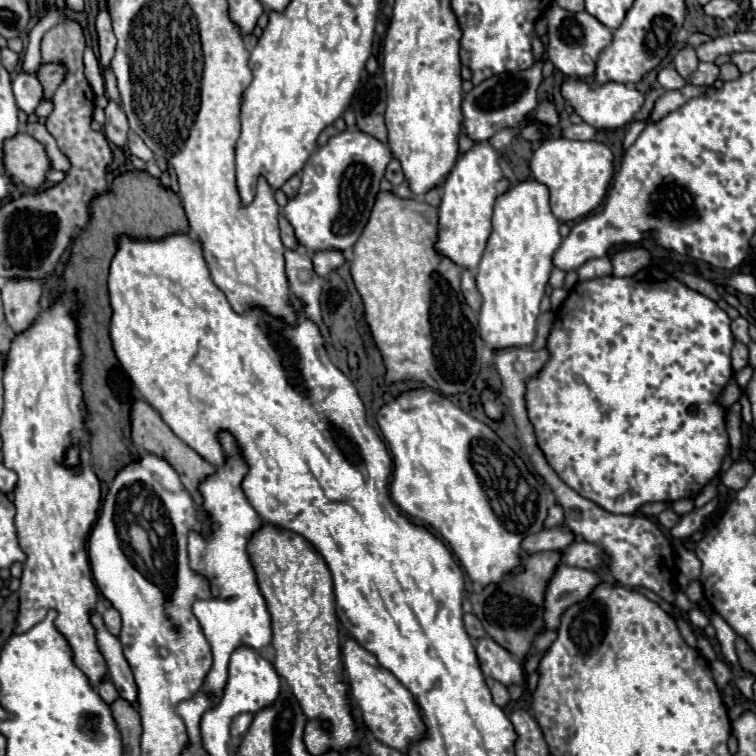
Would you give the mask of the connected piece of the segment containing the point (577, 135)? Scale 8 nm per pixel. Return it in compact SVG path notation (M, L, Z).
M580 123L580 125L568 125L564 129L564 137L566 139L580 139L580 141L588 141L588 139L594 139L596 135L596 129L592 129L592 125L588 123Z

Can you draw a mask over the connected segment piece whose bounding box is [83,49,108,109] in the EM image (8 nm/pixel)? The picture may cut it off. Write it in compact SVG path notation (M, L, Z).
M86 49L86 53L83 56L83 63L84 74L96 95L96 107L102 107L104 109L106 103L108 103L108 97L104 95L105 87L101 65L92 49Z

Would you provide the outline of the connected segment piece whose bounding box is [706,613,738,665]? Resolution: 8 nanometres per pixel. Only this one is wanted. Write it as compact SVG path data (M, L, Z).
M706 613L706 615L708 615L710 623L712 623L714 629L716 629L716 637L718 637L720 645L722 645L722 653L724 653L726 661L732 663L732 665L736 665L736 663L738 663L738 657L736 657L736 651L734 651L736 633L732 631L732 627L730 627L718 613Z

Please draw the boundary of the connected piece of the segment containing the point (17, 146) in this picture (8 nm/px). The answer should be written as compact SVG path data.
M18 131L16 137L4 139L2 161L6 173L16 177L30 189L40 187L46 179L46 171L50 169L50 161L46 157L44 147L24 131Z

